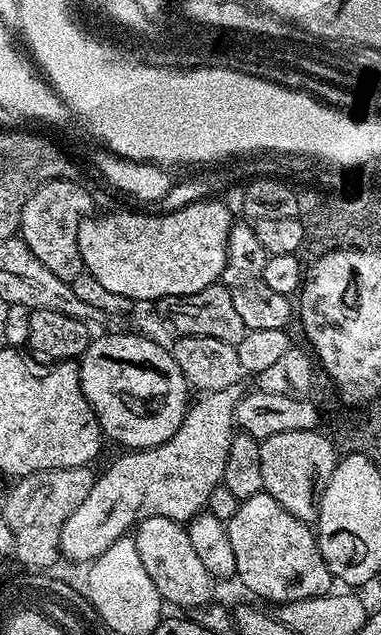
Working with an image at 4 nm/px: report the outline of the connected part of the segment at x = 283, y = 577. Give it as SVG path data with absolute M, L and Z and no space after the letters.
M264 492L244 499L228 520L231 549L235 552L236 581L265 602L280 604L318 598L334 589L335 579L317 547L310 523L299 520Z

